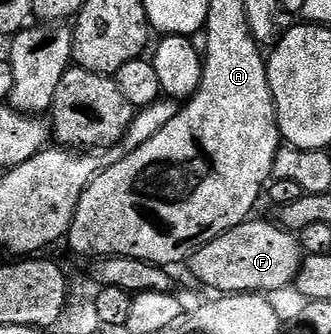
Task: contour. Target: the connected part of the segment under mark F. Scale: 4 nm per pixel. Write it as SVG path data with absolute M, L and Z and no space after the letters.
M248 219L242 225L221 234L203 245L189 258L189 272L201 286L208 285L219 295L258 293L266 295L279 288L294 286L295 276L303 266L305 256L298 236L290 229L271 221Z

